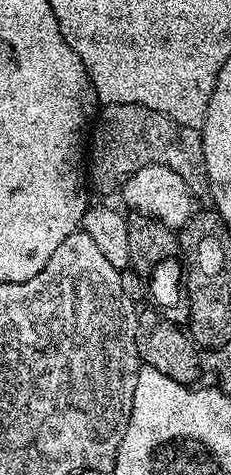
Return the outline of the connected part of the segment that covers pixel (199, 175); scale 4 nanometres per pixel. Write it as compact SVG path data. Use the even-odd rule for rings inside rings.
M106 103L100 108L91 127L91 138L87 143L87 163L92 188L94 185L101 193L118 192L139 169L149 165L165 165L173 169L183 178L194 197L200 197L201 194L204 196L209 189L200 130L187 125L179 125L179 121L171 121L171 117L155 109L147 109L138 103Z

